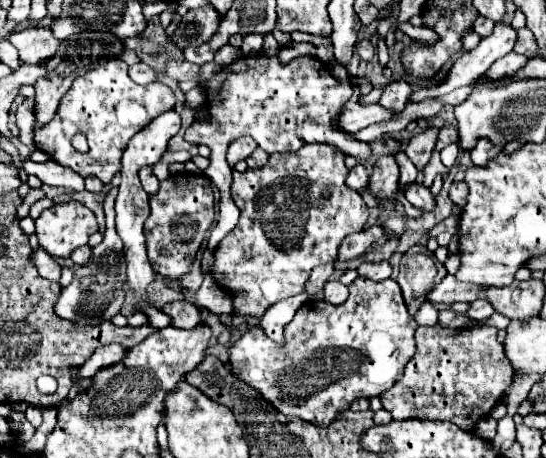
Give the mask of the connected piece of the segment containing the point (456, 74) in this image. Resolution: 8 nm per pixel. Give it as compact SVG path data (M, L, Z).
M497 23L493 33L489 37L483 37L481 43L473 49L463 53L459 59L453 61L447 77L443 83L421 87L417 89L407 103L419 103L433 97L443 97L451 93L457 87L471 85L475 79L479 79L499 57L507 55L513 49L513 43L517 39L517 31L511 25Z

